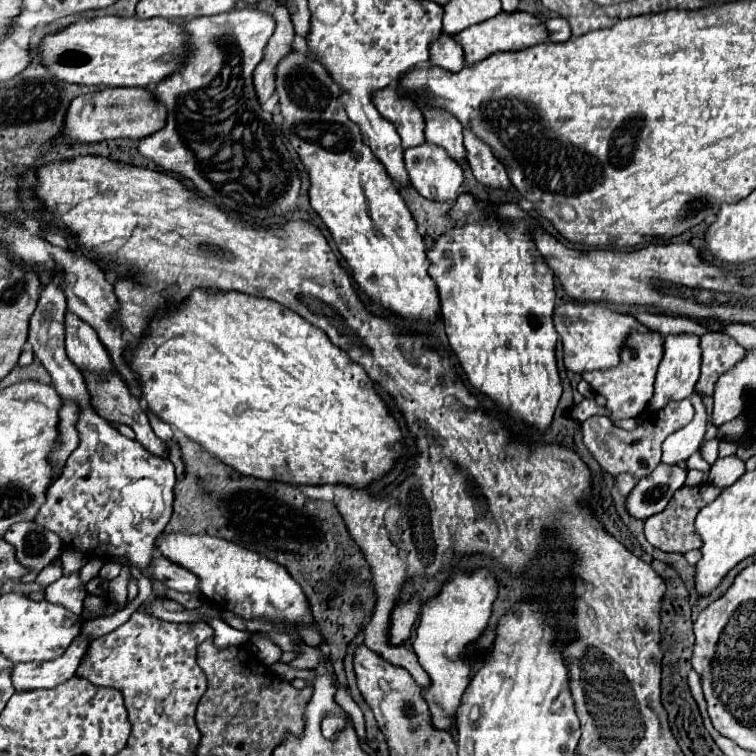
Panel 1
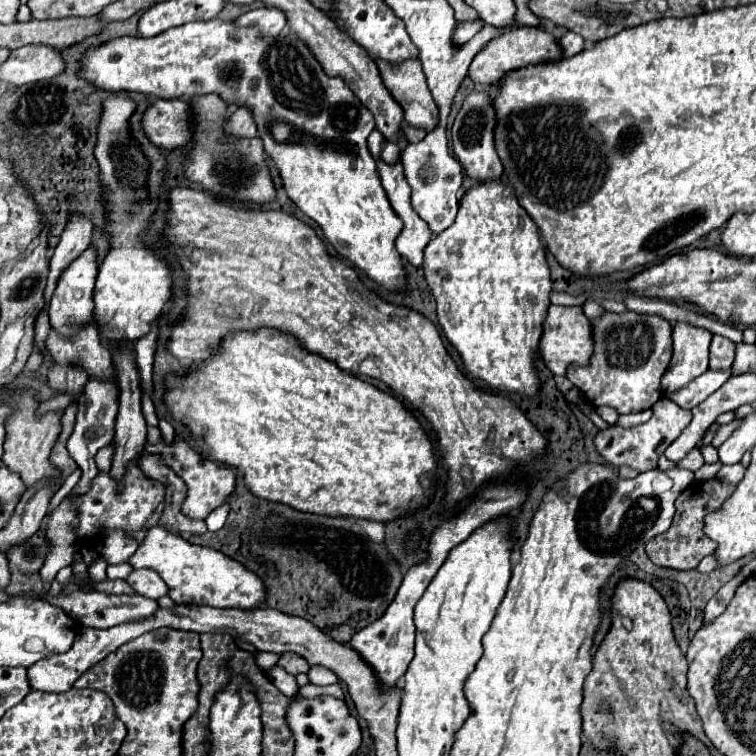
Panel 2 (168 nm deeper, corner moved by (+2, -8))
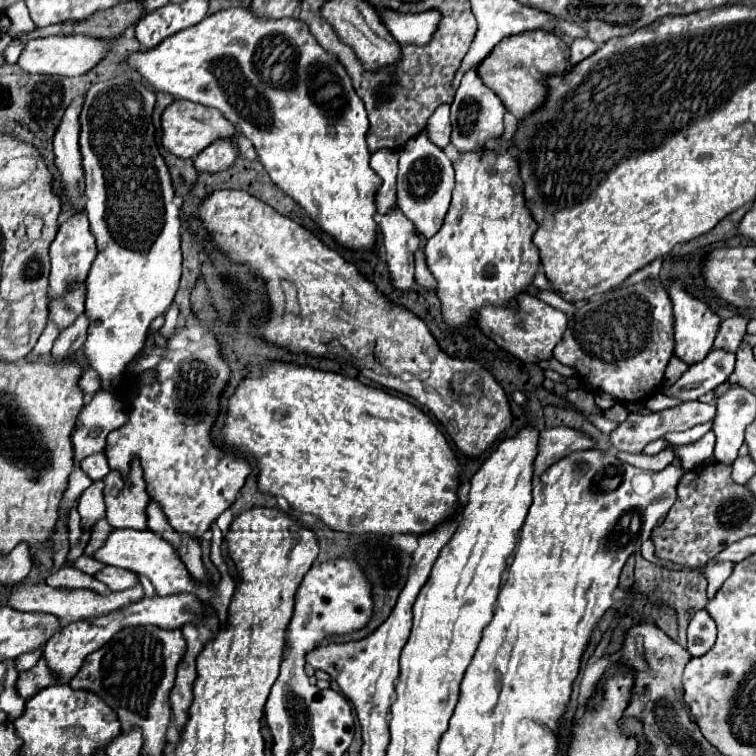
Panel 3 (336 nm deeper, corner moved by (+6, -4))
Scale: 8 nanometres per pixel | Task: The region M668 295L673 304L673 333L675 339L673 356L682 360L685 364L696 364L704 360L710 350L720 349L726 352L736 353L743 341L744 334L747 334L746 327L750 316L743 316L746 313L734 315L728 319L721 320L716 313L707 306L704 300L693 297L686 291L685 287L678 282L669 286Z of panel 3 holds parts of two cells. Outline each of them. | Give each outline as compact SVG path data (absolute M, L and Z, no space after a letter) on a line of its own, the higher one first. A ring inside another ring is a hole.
M678 282L672 283L667 291L673 304L673 333L675 339L673 356L688 365L701 362L710 353L710 350L713 350L713 342L716 339L721 319L707 306L704 300L701 301L693 297Z
M740 313L739 315L721 320L716 339L713 342L713 349L733 353L738 351L744 334L747 334L746 327L750 319L750 316L743 316L743 314L746 313Z

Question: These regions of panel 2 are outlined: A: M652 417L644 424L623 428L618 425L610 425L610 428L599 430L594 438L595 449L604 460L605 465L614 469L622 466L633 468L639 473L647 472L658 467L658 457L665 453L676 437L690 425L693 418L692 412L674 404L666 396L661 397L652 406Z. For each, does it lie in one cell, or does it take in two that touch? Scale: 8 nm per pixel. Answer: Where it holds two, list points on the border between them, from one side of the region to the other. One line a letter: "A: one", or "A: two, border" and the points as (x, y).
A: one

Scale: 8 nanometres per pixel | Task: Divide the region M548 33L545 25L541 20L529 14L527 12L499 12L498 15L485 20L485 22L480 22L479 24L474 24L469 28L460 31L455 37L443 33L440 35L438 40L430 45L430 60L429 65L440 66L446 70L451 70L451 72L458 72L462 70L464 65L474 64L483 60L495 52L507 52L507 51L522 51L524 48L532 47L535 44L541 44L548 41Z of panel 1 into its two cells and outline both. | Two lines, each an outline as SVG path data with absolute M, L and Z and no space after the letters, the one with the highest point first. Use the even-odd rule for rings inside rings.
M499 12L498 15L474 24L455 35L457 44L461 46L465 65L474 64L483 60L495 52L522 51L524 48L532 47L548 41L548 33L541 20L527 12Z
M443 33L430 45L429 65L440 66L451 72L462 70L465 58L461 46L455 37Z

